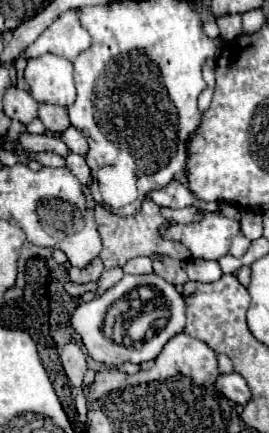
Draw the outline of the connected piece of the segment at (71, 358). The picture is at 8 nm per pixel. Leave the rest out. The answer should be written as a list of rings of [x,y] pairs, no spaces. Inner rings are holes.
[[[76,343],[64,345],[64,349],[60,351],[60,361],[62,361],[62,367],[68,375],[68,381],[74,387],[80,387],[84,373],[86,373],[86,355],[82,353],[82,349]]]

